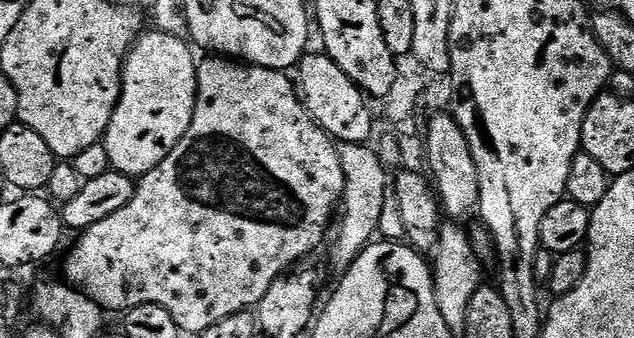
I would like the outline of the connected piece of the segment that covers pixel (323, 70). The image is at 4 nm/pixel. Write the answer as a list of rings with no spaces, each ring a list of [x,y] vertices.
[[[306,52],[295,66],[295,84],[305,110],[315,119],[334,142],[346,145],[360,145],[370,140],[373,133],[373,113],[369,110],[370,102],[345,72],[324,52]]]

